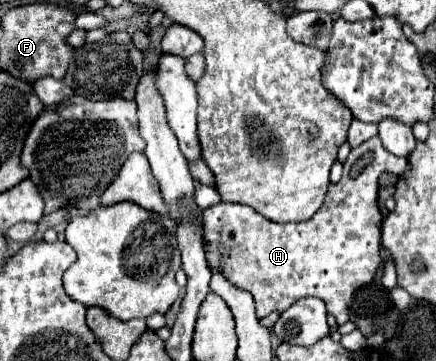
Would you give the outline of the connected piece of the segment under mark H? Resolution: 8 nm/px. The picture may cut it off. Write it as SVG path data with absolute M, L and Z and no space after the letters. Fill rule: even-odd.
M374 136L350 150L350 154L344 162L344 172L342 172L340 182L328 186L324 204L310 220L290 222L290 224L274 224L244 204L220 202L216 206L210 206L202 212L204 238L210 244L208 262L212 268L222 270L222 274L234 286L240 286L242 290L248 290L254 296L256 312L260 318L268 316L274 310L284 312L296 300L300 300L304 296L316 296L326 302L328 314L332 314L338 324L344 324L344 322L348 322L348 304L352 300L354 290L368 284L374 278L374 272L382 262L382 258L380 258L382 213L378 205L378 176L382 172L402 174L404 170L406 170L406 158L390 154L382 146L380 138ZM368 152L374 152L374 160L370 164L366 164L364 168L356 170L358 160ZM230 256L234 256L234 268L220 268L224 258L230 258Z

